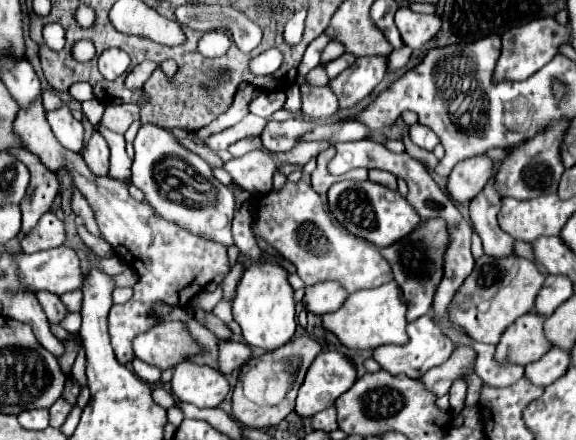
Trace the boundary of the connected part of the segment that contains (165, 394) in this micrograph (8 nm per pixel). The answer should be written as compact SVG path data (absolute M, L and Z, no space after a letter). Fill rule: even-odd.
M155 387L155 389L153 389L153 399L155 399L161 407L165 407L165 409L175 407L175 399L173 399L173 395L171 395L169 391L165 391L163 387Z

